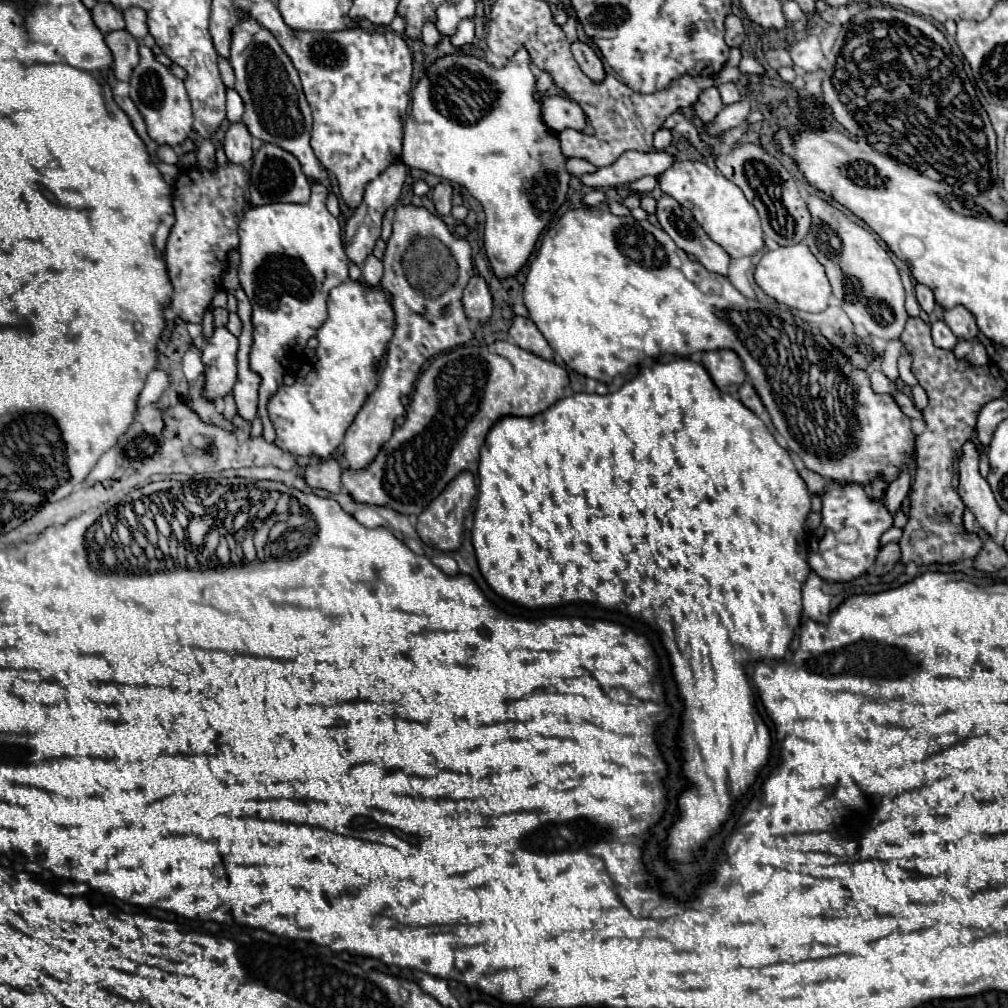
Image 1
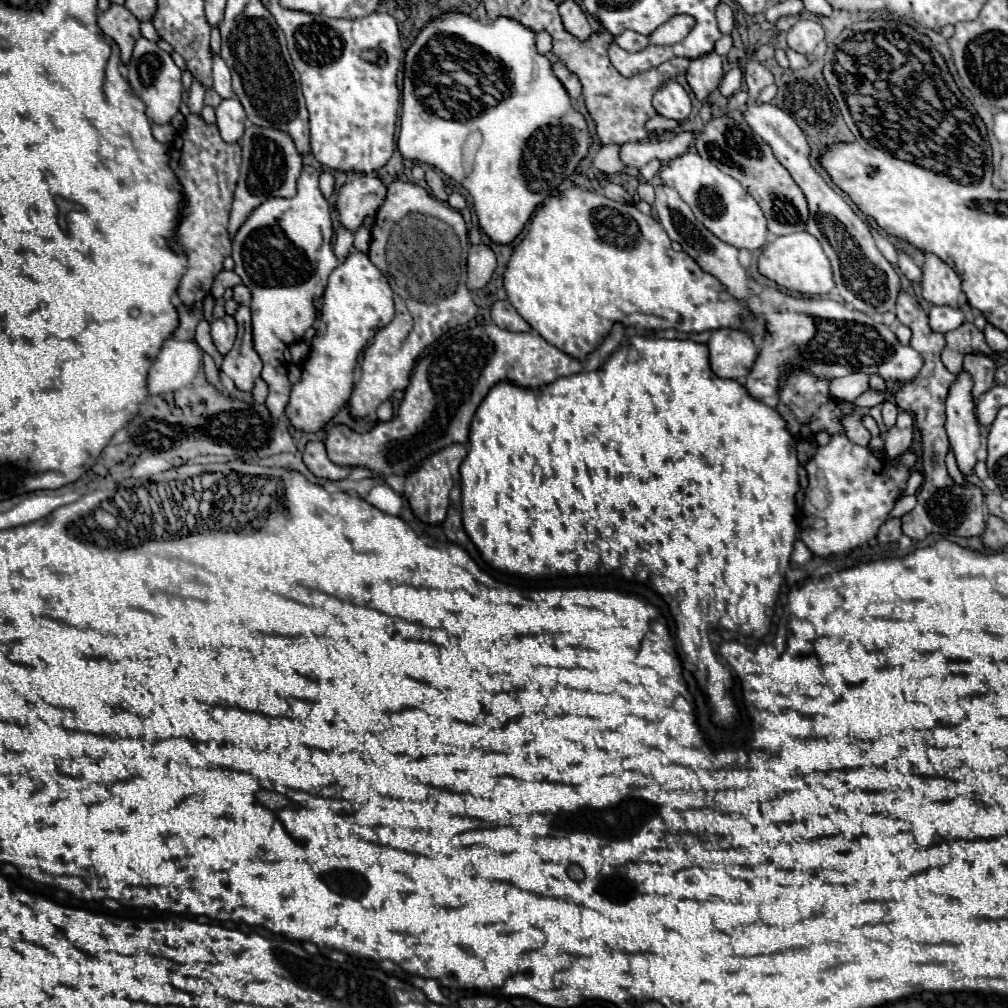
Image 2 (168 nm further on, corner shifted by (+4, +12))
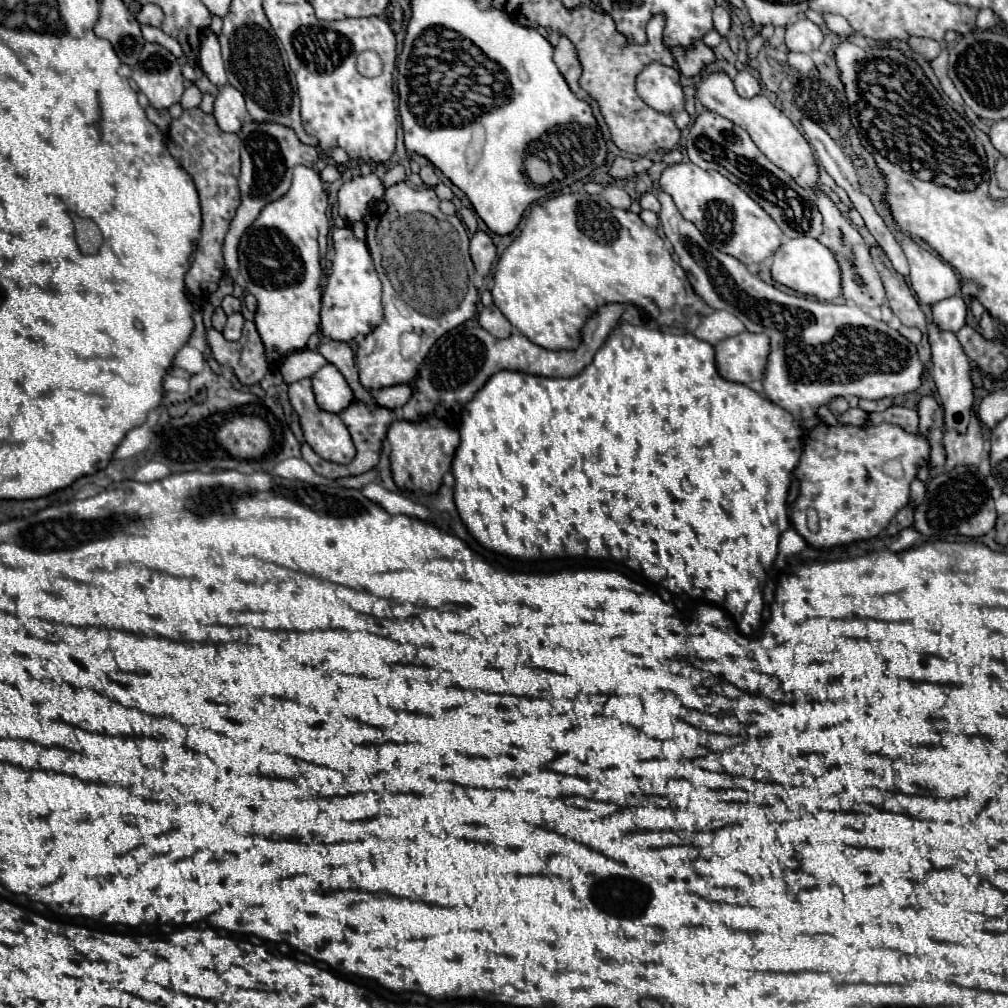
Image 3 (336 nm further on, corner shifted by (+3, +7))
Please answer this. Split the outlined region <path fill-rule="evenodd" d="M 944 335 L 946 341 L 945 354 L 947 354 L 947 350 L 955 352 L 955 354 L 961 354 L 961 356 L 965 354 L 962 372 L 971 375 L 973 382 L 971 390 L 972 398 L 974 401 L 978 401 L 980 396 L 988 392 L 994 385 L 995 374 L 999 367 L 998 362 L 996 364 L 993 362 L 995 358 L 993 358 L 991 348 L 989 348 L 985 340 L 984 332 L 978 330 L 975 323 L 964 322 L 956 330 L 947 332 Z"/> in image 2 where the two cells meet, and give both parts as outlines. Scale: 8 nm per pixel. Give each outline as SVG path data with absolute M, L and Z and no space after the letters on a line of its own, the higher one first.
M964 322L964 324L961 324L961 326L959 326L959 328L957 328L956 330L947 332L947 334L944 335L946 341L945 354L947 354L947 350L949 350L949 352L955 352L955 354L961 354L961 356L963 356L963 354L970 354L970 353L993 356L991 348L989 348L985 340L984 332L978 330L978 328L976 328L975 326L975 323Z
M965 354L962 372L972 377L972 398L978 401L980 396L988 392L994 385L994 378L999 367L998 362L993 362L993 356L985 354Z

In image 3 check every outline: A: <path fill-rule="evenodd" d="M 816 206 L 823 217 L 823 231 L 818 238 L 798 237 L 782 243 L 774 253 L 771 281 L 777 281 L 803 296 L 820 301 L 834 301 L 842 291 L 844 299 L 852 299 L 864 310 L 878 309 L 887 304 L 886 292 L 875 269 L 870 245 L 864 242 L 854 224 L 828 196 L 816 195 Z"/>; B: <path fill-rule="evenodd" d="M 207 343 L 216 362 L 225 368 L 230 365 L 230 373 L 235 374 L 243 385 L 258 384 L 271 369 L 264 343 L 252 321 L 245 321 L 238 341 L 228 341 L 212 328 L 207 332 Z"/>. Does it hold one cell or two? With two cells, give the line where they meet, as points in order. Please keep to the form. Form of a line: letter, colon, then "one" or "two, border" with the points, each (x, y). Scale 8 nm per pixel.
A: two, border (817, 240), (827, 246), (835, 256), (841, 273), (840, 284), (842, 290)
B: one

